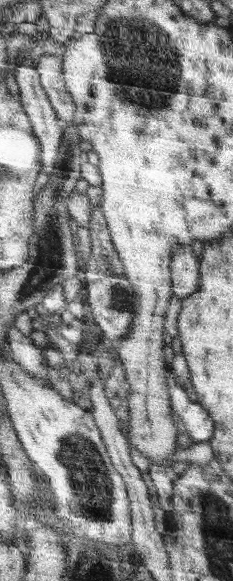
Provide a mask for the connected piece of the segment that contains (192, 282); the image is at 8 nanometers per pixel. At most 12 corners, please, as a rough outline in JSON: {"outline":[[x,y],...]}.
{"outline":[[191,246],[174,250],[171,268],[177,298],[201,288],[201,262]]}

